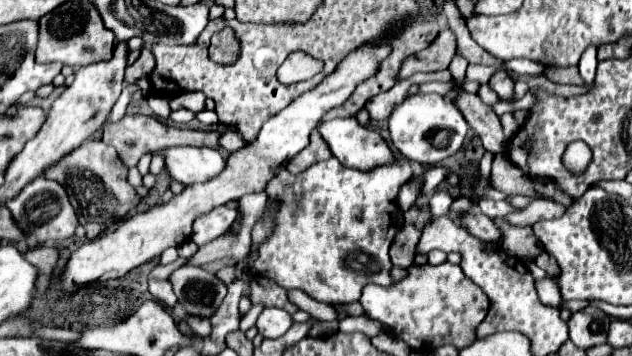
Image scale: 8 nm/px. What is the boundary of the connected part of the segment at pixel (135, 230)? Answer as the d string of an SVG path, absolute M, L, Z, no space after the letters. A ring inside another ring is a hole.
M384 40L378 42L376 46L366 46L348 54L346 60L342 60L342 64L334 70L334 74L330 74L318 88L298 96L294 104L278 112L274 118L266 122L266 126L262 126L254 142L232 152L226 162L226 170L222 170L218 178L212 178L210 182L198 186L186 186L184 192L174 196L170 202L154 206L148 212L136 214L124 220L114 232L106 232L104 236L78 248L68 260L68 266L62 276L62 288L70 290L70 286L86 286L92 282L120 278L130 270L160 258L160 254L166 248L184 244L192 234L194 218L198 218L200 214L208 214L216 206L240 200L244 194L262 192L266 184L278 174L278 170L308 144L310 132L318 126L324 112L328 112L334 106L340 106L354 92L354 86L358 86L358 82L366 80L370 74L374 74L374 70L378 70L386 54L390 54L390 44Z

